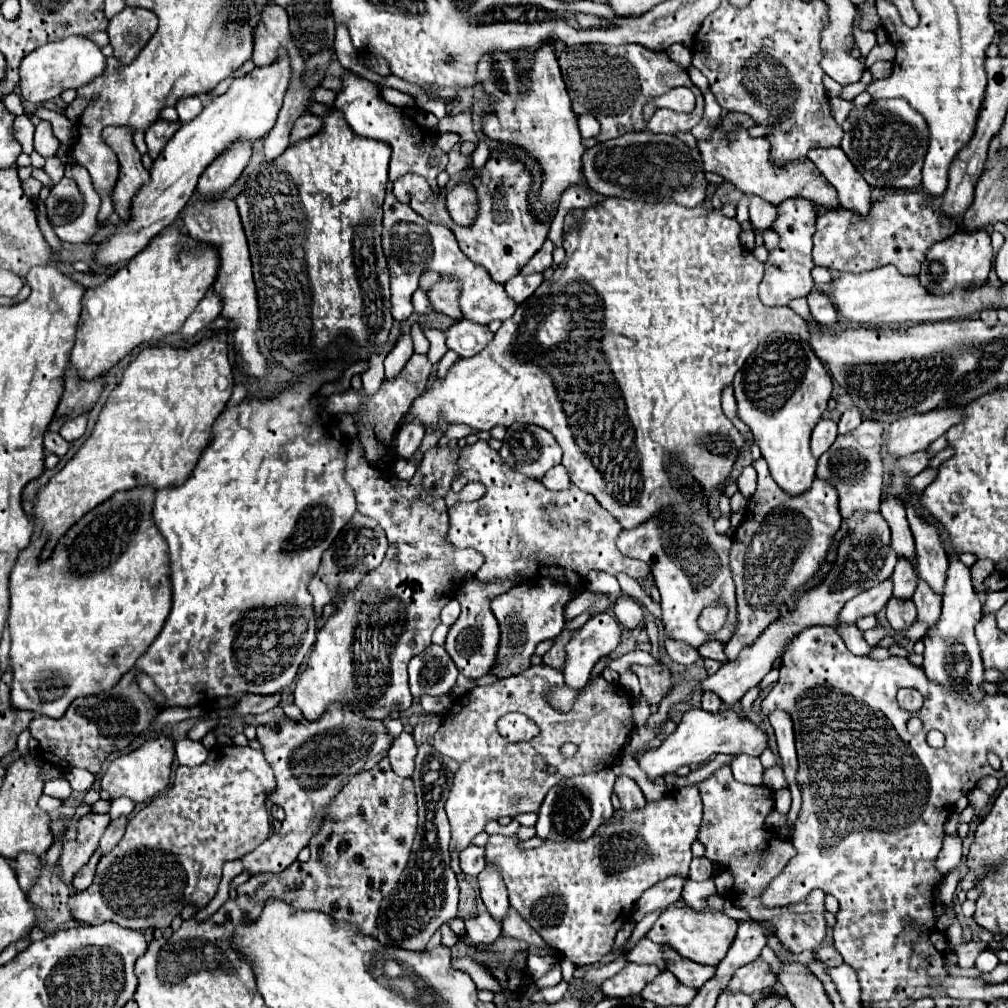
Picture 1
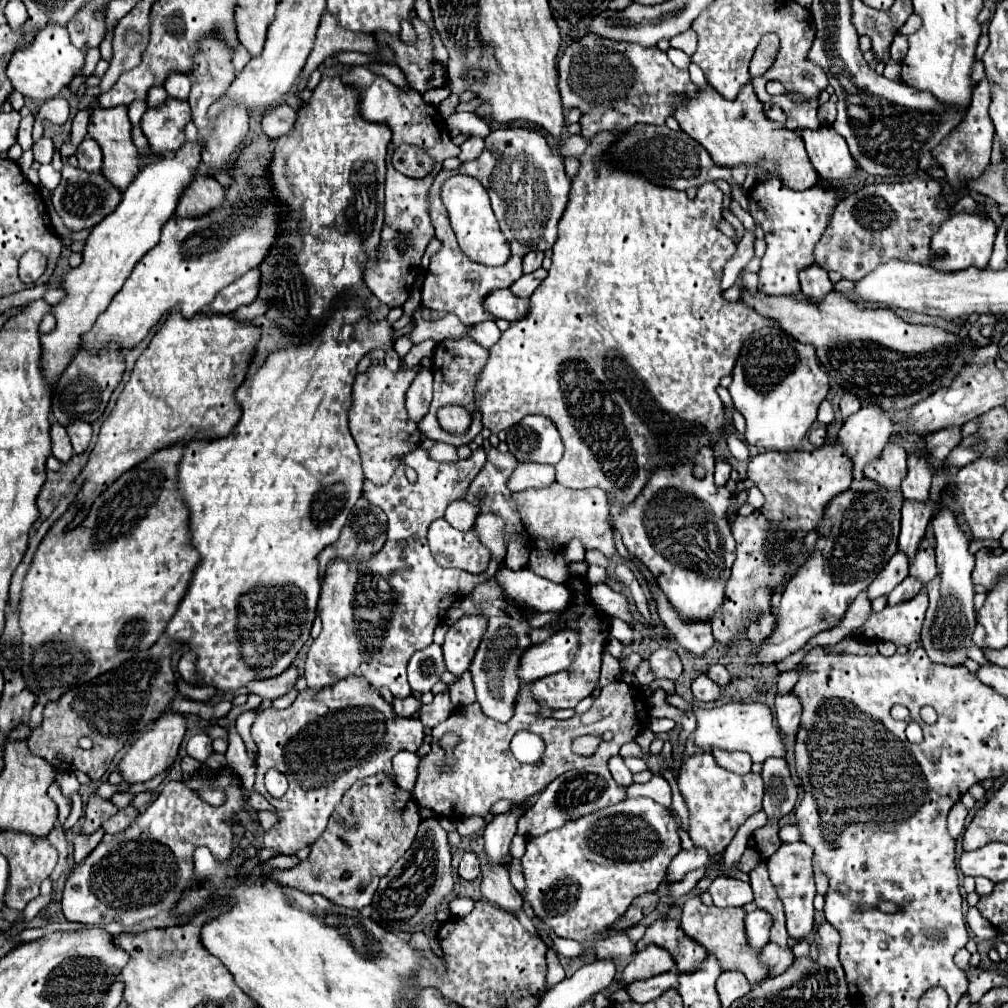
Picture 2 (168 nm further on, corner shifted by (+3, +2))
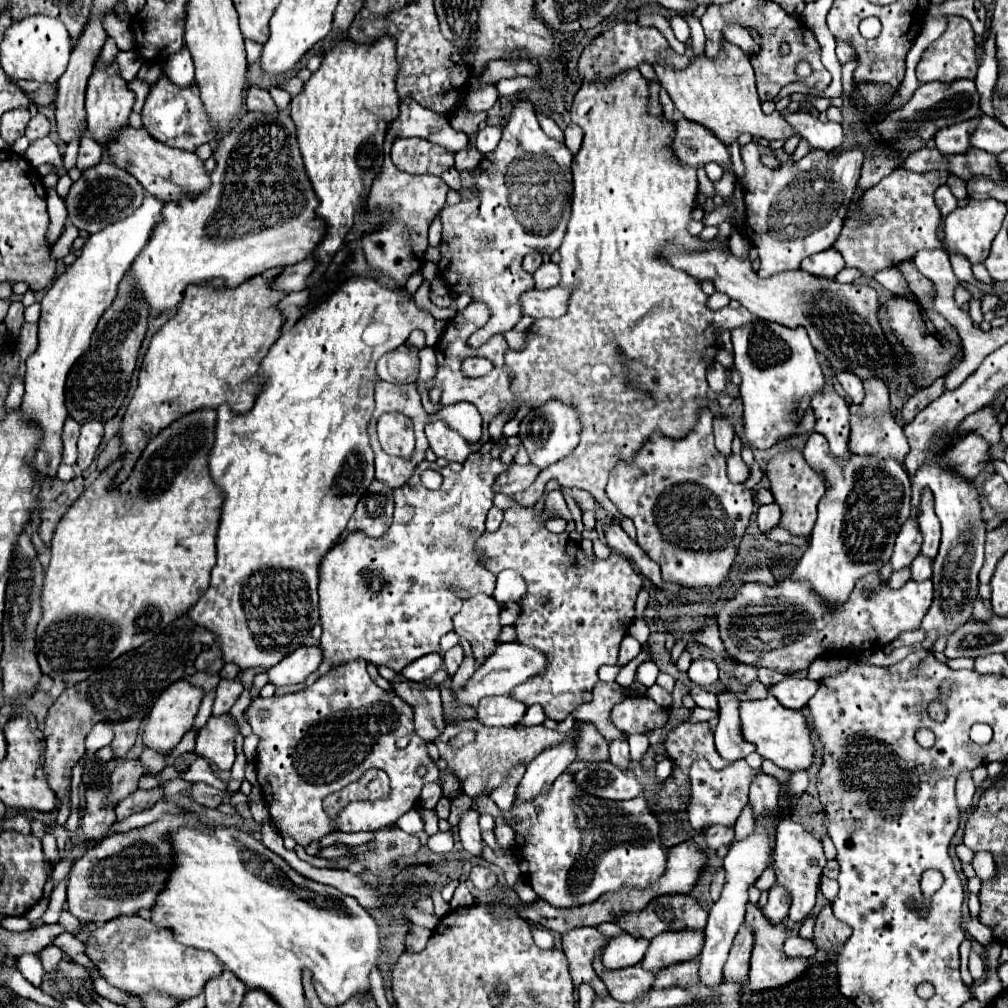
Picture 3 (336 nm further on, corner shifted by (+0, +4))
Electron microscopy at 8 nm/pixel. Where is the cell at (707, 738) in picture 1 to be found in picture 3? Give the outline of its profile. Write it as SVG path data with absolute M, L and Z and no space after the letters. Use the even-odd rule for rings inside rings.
M766 696L764 700L754 702L742 702L740 706L740 718L742 718L742 730L744 738L758 746L758 754L766 760L772 760L776 766L796 772L796 770L808 770L814 760L814 744L810 738L810 728L806 722L806 716L800 710L790 710L778 704L774 696Z

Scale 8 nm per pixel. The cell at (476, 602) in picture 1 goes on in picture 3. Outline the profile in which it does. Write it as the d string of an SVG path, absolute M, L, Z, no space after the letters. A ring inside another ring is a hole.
M454 646L450 648L448 652L444 652L444 662L446 662L446 670L450 674L454 674L458 670L458 666L462 664L462 658L464 658L464 650L462 646Z

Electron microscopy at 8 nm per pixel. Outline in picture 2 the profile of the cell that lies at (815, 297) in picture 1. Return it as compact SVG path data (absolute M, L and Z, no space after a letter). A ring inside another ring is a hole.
M811 264L807 270L803 270L799 280L801 292L813 302L821 302L833 290L833 282L827 278L827 272L817 264Z

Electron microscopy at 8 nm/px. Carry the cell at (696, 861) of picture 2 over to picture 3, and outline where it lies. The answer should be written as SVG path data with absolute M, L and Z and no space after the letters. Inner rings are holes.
M720 824L710 826L708 832L704 834L704 838L706 838L708 850L718 850L720 846L728 846L734 840L734 826L730 826L730 828L722 828Z

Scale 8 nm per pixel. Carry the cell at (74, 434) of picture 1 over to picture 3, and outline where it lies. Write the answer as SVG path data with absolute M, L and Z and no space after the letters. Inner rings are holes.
M92 420L92 422L82 424L77 442L77 465L80 470L86 470L92 464L94 454L102 442L102 436L104 436L104 424L102 422Z

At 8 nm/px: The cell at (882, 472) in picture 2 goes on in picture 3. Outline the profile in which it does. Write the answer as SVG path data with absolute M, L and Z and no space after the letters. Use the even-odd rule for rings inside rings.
M860 404L850 406L850 452L874 454L904 462L908 442L892 412L886 412L882 420L862 420L862 416L858 416L858 408Z

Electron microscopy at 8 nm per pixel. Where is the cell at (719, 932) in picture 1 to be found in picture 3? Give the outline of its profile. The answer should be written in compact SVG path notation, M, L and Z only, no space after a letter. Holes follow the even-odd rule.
M748 904L746 908L746 922L750 924L750 928L754 930L754 950L752 950L752 962L750 962L750 988L754 992L760 990L772 990L772 988L782 988L794 980L798 980L798 976L806 970L806 964L810 964L810 960L802 960L802 958L790 958L782 952L782 944L788 938L786 936L786 926L784 924L770 924L760 908L756 904Z

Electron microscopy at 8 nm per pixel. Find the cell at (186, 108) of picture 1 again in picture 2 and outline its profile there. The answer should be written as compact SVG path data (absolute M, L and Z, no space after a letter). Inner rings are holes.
M171 74L171 78L167 78L167 84L163 86L167 90L167 94L171 98L177 98L177 100L187 100L189 98L189 92L191 92L191 80L187 74Z

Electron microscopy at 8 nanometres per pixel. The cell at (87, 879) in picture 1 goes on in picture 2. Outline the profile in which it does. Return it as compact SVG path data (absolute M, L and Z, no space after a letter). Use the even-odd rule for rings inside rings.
M103 830L93 832L91 838L79 834L75 838L75 864L83 864L83 860L95 850L95 846L101 842L101 838L103 838Z

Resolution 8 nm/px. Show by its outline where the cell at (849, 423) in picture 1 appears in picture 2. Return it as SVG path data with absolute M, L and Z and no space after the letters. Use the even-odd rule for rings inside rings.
M845 394L845 396L841 398L839 410L841 410L841 416L843 416L843 420L847 420L851 414L859 412L859 408L861 408L861 404L859 404L859 400L857 400L853 394Z

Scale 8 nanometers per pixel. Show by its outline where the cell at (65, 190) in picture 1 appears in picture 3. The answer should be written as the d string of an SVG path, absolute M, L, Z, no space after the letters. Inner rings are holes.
M100 162L94 168L84 170L80 180L72 184L70 194L66 198L68 220L78 230L84 230L88 234L100 232L102 228L106 228L106 224L112 224L112 222L118 222L118 220L130 216L130 212L134 212L134 208L138 208L138 204L142 204L144 194L146 194L144 188L140 192L138 180L134 180L134 176L130 176L126 170L114 166L112 162Z

